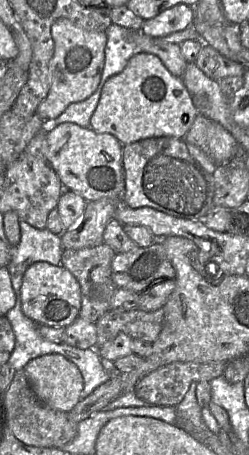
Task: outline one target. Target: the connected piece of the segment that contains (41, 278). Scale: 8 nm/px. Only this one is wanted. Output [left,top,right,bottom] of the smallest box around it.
[21,262,80,328]

